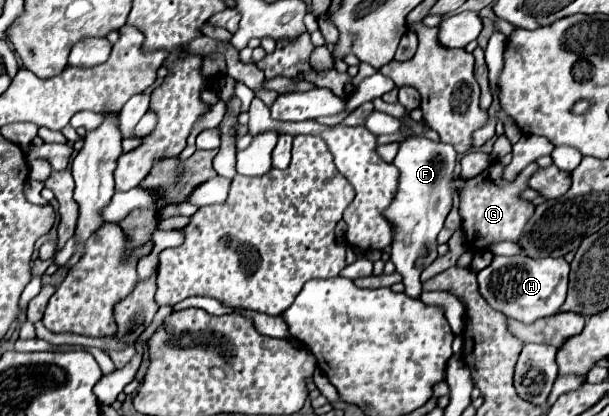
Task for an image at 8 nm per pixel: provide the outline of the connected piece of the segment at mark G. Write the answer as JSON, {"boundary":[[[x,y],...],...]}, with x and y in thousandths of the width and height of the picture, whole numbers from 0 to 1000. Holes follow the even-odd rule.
{"boundary":[[[810,392],[790,421],[760,435],[764,454],[757,464],[754,517],[757,517],[757,531],[760,531],[760,555],[764,555],[770,599],[796,603],[813,579],[849,579],[856,570],[856,560],[862,550],[862,536],[865,536],[865,522],[872,522],[878,498],[869,483],[852,478],[852,464],[865,450],[865,435],[869,435],[872,416],[878,416],[882,406],[885,406],[885,397],[872,392],[842,440],[833,440],[826,430],[826,421],[823,421],[826,416],[826,397],[823,392]],[[813,416],[819,416],[816,430],[810,425]]]}

